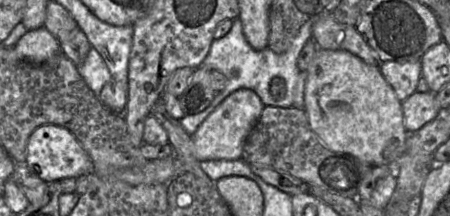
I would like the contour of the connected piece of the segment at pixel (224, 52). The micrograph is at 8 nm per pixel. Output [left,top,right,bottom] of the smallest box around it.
[180,16,318,135]

